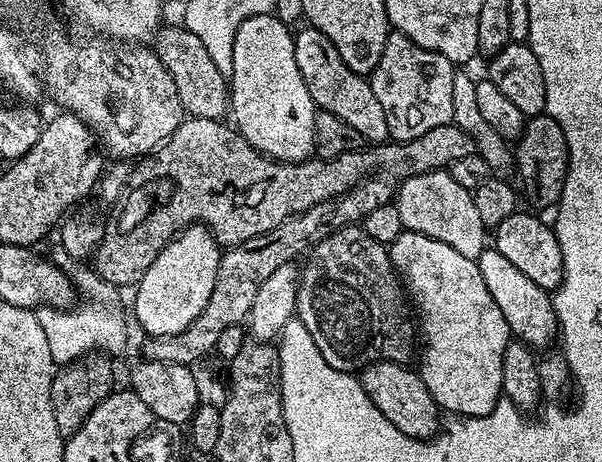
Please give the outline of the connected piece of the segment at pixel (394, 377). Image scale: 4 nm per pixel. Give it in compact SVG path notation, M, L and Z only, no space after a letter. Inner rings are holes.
M382 360L378 364L369 364L363 368L360 379L364 386L364 394L368 394L376 410L380 410L380 414L384 414L384 418L388 418L388 422L392 422L396 430L417 440L429 440L439 431L440 409L432 394L428 394L428 386L424 386L421 375L412 369L413 367L405 364L393 364Z

